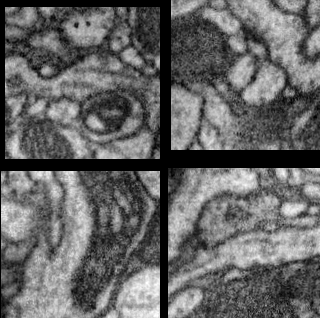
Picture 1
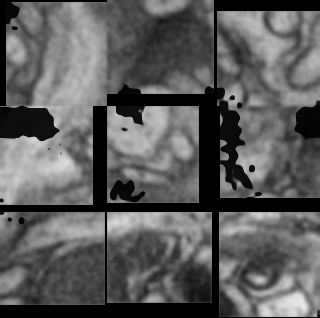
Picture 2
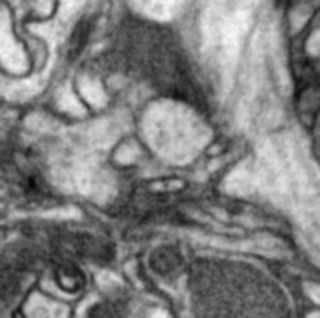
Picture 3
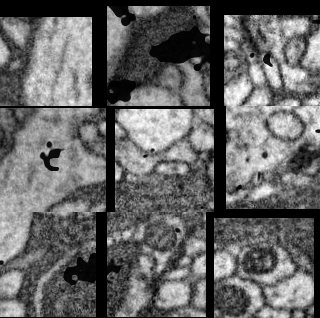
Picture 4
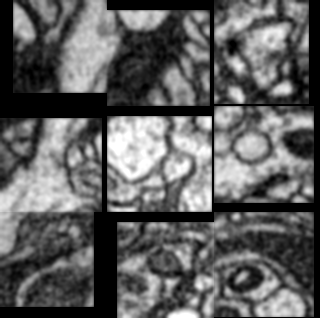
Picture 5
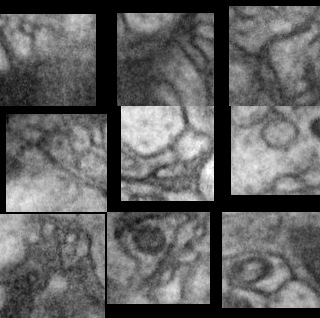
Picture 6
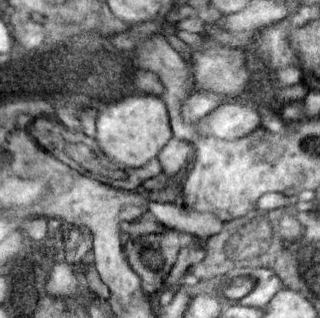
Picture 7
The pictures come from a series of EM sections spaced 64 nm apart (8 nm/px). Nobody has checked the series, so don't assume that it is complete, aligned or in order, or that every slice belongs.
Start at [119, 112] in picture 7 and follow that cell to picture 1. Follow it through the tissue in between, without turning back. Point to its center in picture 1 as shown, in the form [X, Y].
[155, 301]

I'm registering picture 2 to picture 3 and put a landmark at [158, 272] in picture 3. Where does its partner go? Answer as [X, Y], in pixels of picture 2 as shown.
[159, 255]

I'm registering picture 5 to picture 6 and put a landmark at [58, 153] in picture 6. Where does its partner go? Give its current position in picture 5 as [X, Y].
[51, 167]

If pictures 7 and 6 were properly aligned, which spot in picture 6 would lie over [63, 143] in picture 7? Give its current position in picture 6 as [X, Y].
[71, 153]

